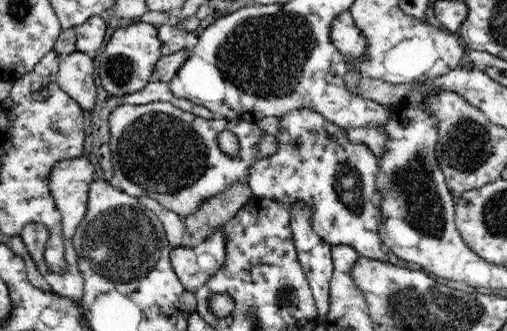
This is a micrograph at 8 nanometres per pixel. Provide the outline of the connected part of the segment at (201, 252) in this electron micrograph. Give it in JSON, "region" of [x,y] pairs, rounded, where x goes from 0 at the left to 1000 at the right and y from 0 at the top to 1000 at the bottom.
{"region":[[[434,683],[398,737],[343,746],[335,758],[341,819],[365,876],[385,885],[438,810],[446,773],[440,701],[440,683]]]}

